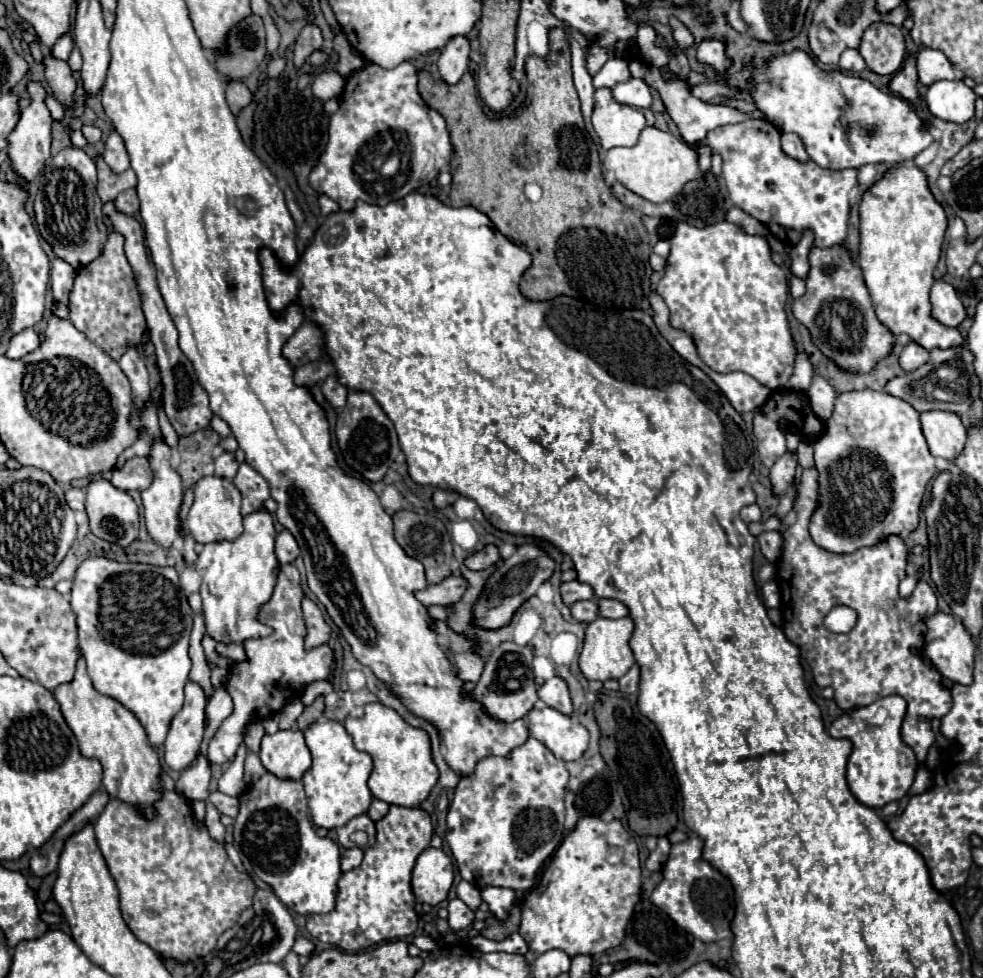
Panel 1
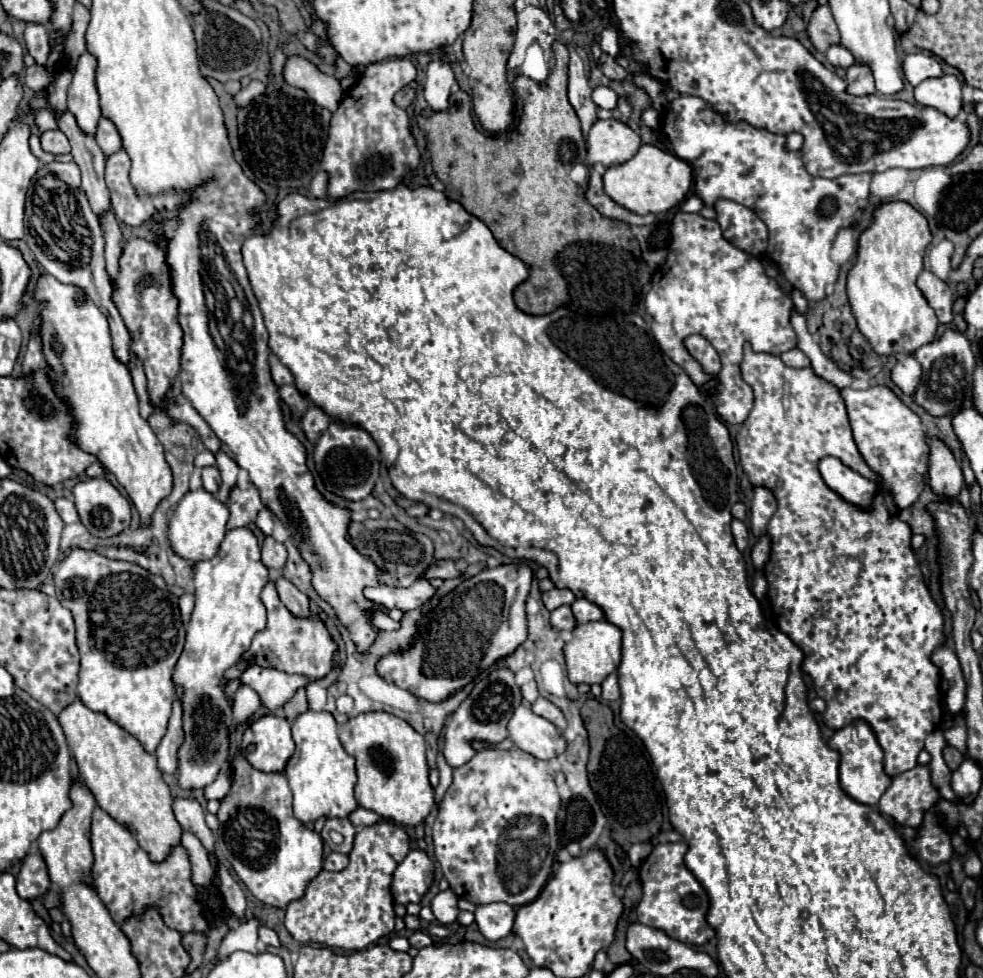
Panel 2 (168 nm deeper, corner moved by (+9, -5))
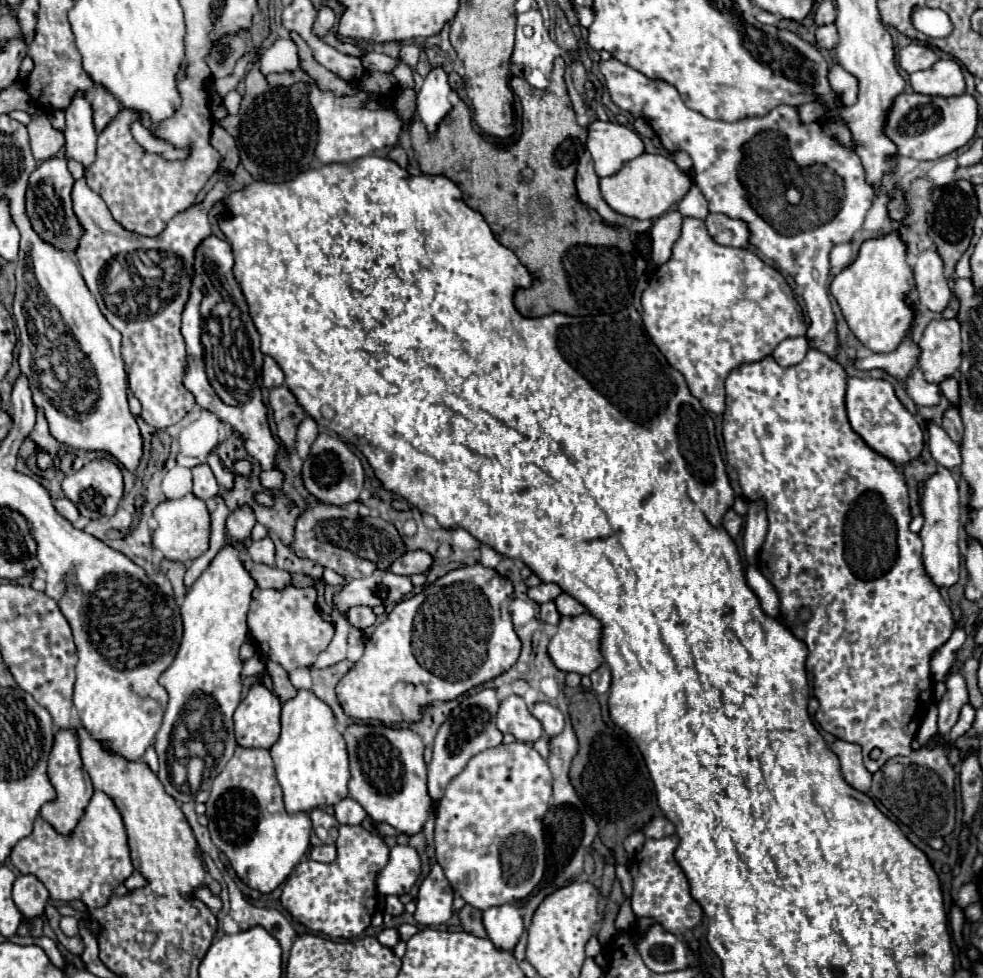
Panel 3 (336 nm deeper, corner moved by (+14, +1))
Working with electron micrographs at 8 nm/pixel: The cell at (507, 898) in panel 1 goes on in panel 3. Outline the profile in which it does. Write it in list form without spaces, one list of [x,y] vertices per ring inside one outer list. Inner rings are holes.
[[[514,905],[490,907],[482,911],[482,921],[490,941],[500,949],[514,949],[524,931],[522,915]]]

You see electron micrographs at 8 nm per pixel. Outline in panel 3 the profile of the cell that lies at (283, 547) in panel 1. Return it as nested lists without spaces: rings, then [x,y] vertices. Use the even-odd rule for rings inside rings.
[[[264,537],[264,539],[260,539],[260,541],[252,541],[252,545],[248,547],[248,555],[250,555],[252,561],[256,561],[256,563],[274,565],[274,559],[276,559],[274,541],[272,541],[270,537]]]

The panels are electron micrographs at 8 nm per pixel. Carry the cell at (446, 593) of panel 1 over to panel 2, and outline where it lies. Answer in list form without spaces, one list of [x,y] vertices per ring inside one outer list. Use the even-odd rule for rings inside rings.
[[[417,579],[409,587],[387,587],[387,585],[377,585],[377,587],[365,587],[363,595],[371,603],[385,607],[385,609],[417,609],[425,605],[433,597],[435,589],[429,585],[427,579]]]

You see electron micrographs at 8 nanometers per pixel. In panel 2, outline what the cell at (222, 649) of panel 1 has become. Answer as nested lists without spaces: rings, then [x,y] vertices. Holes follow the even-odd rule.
[[[253,665],[241,675],[241,681],[249,685],[251,689],[255,689],[261,701],[271,711],[275,711],[277,707],[283,707],[295,695],[299,687],[305,687],[313,679],[303,677],[303,675],[289,675],[271,667]]]

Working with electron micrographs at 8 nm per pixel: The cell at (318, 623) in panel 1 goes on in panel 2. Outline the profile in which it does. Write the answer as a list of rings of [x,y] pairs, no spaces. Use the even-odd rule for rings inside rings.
[[[277,577],[275,579],[275,587],[277,587],[281,603],[291,613],[295,613],[297,617],[309,617],[311,615],[311,611],[309,611],[309,597],[305,593],[301,593],[289,579]]]

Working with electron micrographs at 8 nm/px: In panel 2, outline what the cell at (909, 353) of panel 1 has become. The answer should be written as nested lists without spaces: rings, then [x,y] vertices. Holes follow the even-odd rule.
[[[905,355],[897,361],[891,373],[895,385],[905,393],[905,395],[915,395],[915,389],[921,381],[921,365],[915,361],[913,355]]]

